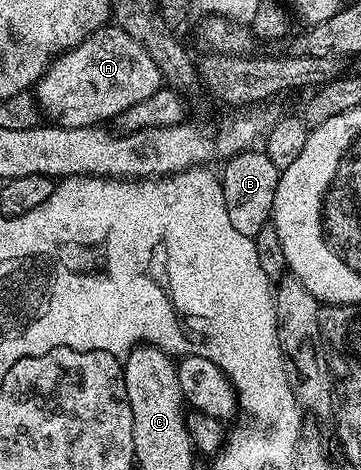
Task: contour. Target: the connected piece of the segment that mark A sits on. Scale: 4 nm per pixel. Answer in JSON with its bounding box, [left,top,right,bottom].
[34,24,162,128]

